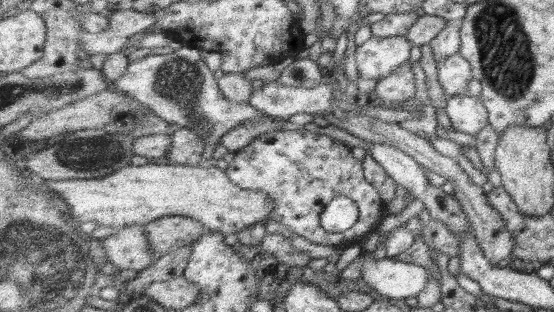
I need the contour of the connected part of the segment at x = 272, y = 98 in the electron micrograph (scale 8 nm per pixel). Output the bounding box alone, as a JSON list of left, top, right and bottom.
[250,81,341,119]

